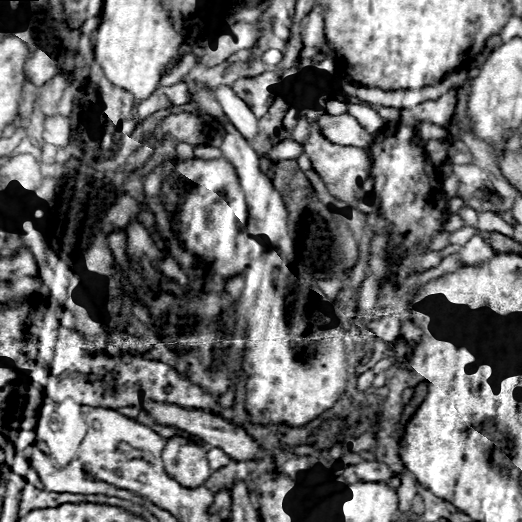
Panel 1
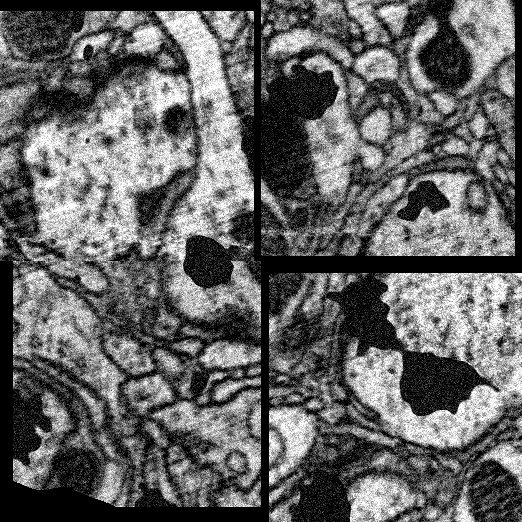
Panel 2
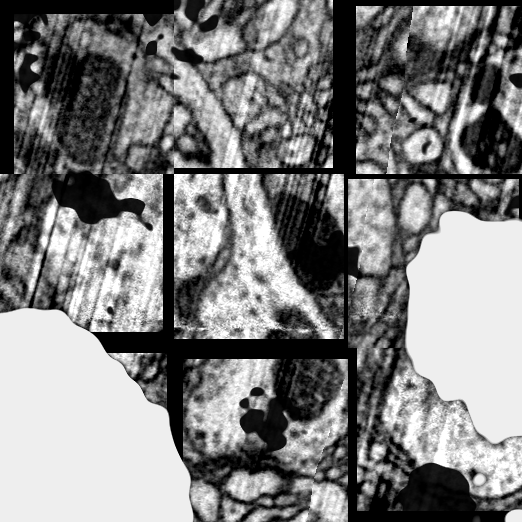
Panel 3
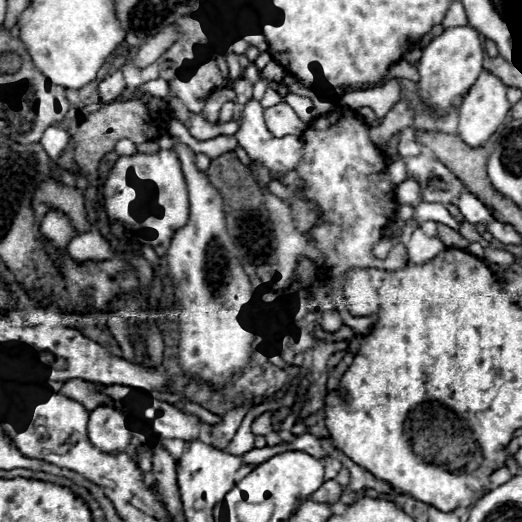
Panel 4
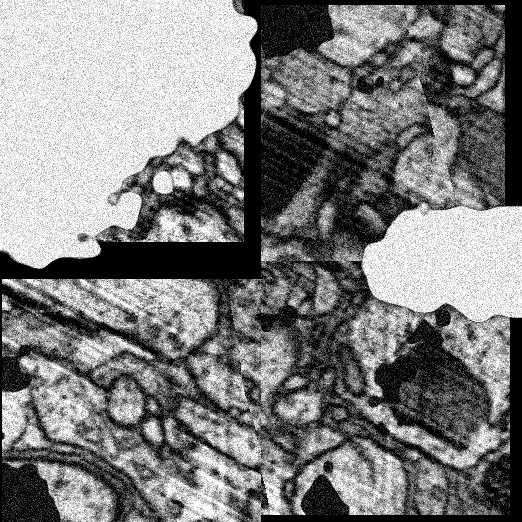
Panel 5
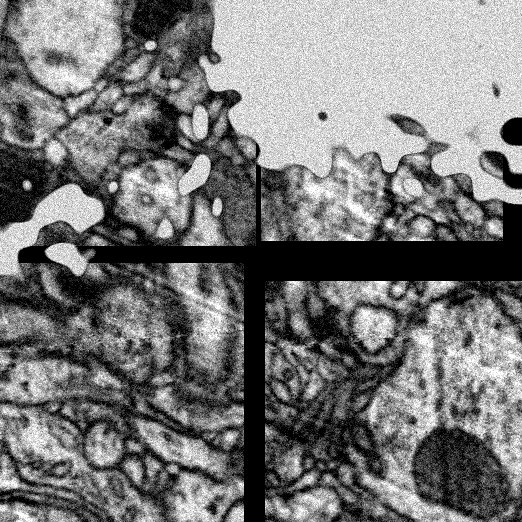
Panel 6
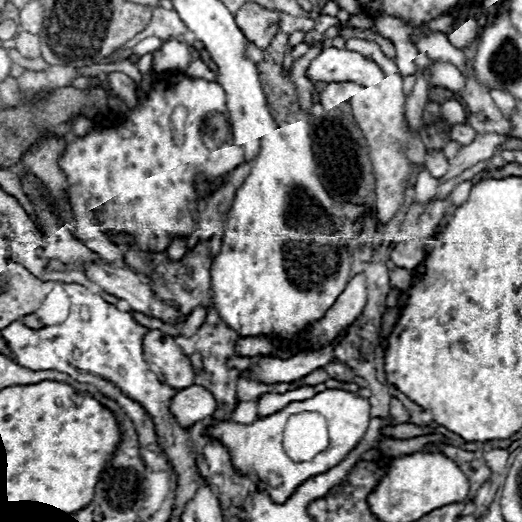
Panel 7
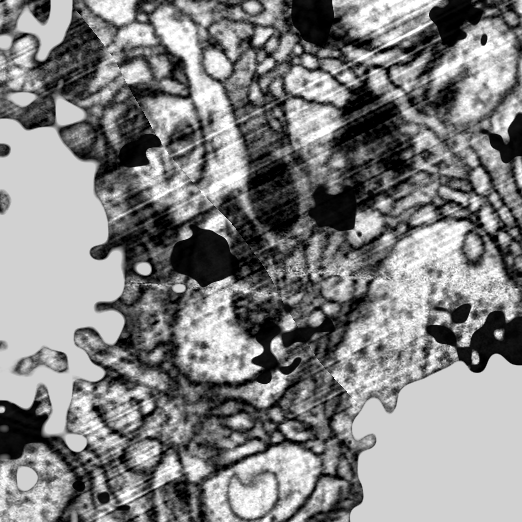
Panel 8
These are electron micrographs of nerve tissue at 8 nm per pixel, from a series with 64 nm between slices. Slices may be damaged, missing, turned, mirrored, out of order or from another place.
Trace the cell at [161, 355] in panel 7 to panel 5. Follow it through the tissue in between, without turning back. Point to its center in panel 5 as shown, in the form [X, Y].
[127, 405]

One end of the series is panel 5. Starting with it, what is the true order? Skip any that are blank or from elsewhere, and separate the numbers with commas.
5, 6, 4, 1, 8, 7, 2, 3

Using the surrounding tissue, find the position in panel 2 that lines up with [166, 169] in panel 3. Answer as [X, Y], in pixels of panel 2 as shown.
[118, 61]

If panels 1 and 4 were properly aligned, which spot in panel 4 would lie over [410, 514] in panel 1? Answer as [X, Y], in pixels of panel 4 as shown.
[333, 485]

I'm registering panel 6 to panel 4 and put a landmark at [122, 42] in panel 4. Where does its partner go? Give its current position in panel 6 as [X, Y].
[121, 50]

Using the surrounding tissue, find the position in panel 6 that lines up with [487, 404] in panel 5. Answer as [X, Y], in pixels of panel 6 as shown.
[510, 480]

